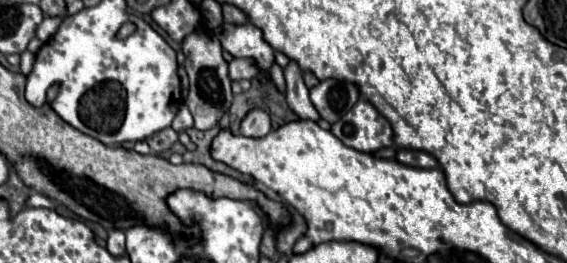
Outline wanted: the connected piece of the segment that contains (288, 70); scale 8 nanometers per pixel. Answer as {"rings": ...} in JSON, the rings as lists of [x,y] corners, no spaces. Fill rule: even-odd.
{"rings":[[[290,61],[284,67],[284,77],[286,77],[286,99],[288,105],[298,113],[300,119],[312,119],[318,121],[320,115],[316,113],[310,97],[308,97],[308,87],[304,85],[304,77],[302,77],[302,69],[298,67],[296,61]]]}

